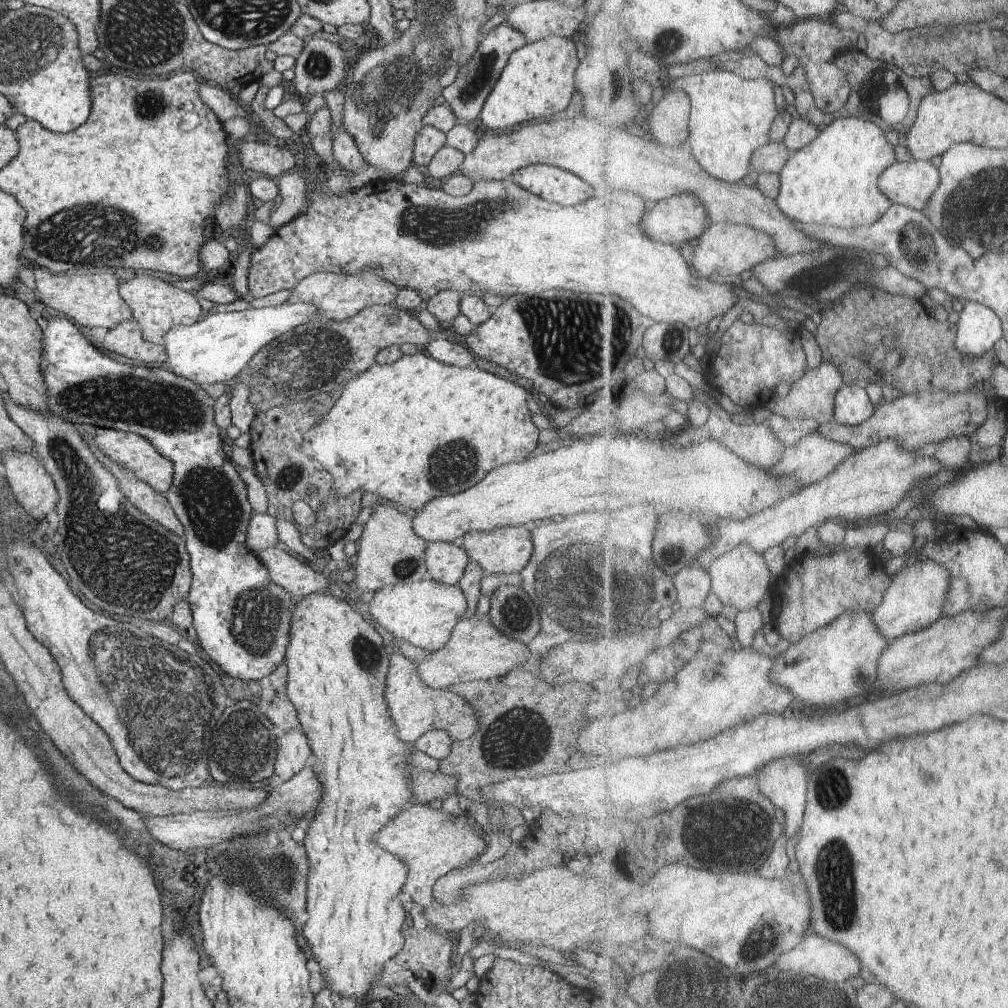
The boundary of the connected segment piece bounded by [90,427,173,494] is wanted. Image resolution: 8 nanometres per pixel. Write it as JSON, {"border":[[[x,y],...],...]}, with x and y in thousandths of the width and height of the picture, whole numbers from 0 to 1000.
{"border":[[[96,424],[95,432],[89,435],[93,442],[98,445],[98,448],[101,448],[101,451],[119,460],[120,464],[130,467],[136,476],[143,478],[154,488],[164,490],[169,485],[172,478],[171,458],[168,458],[166,453],[158,450],[145,435],[134,430],[123,430],[104,424]]]}

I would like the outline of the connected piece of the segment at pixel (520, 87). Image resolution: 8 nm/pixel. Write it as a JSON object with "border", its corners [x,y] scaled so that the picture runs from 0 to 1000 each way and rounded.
{"border":[[[546,36],[522,44],[504,60],[492,86],[480,103],[477,118],[485,131],[502,129],[518,121],[546,117],[553,110],[567,108],[570,102],[570,72],[576,57],[574,38]]]}

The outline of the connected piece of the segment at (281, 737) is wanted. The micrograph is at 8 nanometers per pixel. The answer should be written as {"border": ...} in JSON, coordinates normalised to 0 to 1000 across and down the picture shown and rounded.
{"border":[[[297,724],[276,728],[273,768],[280,776],[289,774],[296,766],[308,759],[311,747],[304,730]]]}

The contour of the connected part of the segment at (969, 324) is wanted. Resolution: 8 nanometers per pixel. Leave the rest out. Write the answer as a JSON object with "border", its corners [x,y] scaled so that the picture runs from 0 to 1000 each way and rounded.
{"border":[[[962,299],[953,313],[950,320],[949,343],[962,355],[971,355],[980,351],[997,336],[996,317],[983,305],[969,299]]]}

